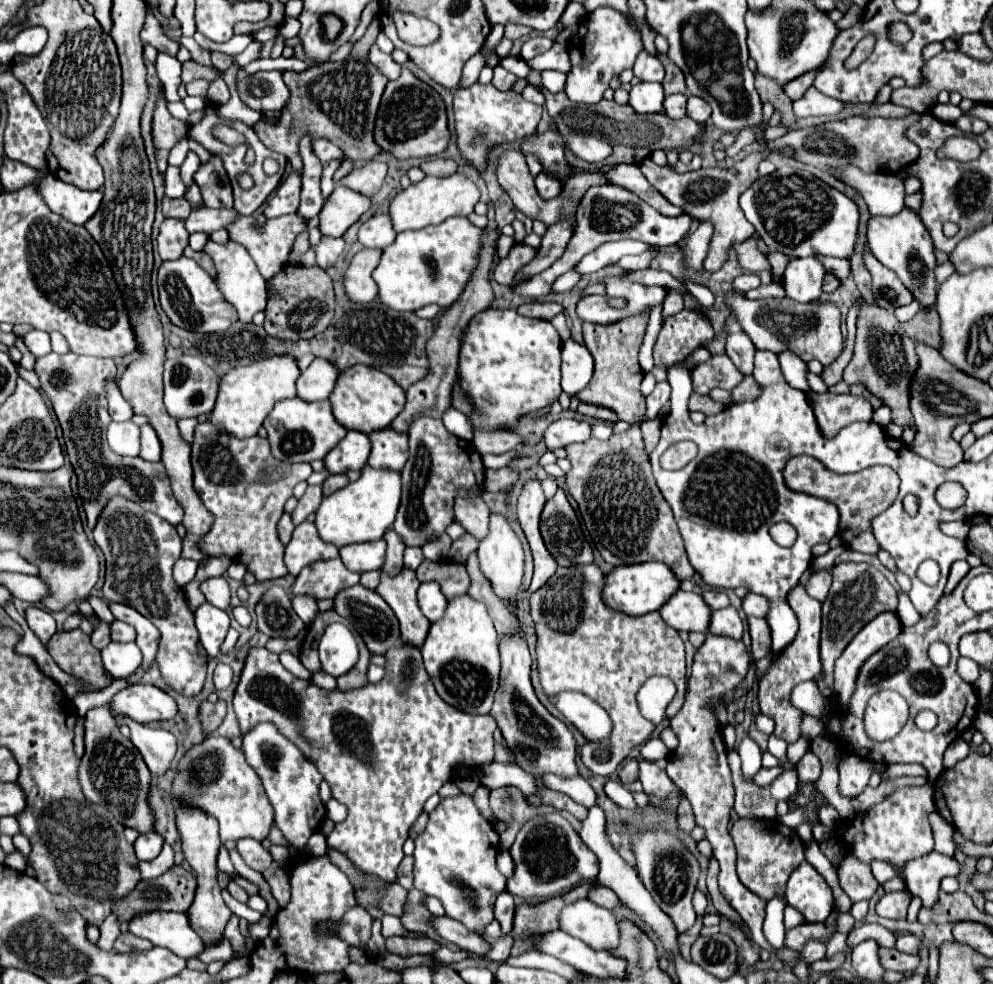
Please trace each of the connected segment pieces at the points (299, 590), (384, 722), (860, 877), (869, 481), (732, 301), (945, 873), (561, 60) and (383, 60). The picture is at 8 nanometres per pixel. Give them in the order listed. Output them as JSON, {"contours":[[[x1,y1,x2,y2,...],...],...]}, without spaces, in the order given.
{"contours":[[[340,557,316,561,300,571,292,587,292,595,314,595,316,599,334,599,340,589,352,587,358,581,360,575,348,571]],[[396,645,392,647,388,653,386,653,386,659,388,659,388,665,386,665,386,677,382,683,378,685,366,685,364,689,354,689,352,693,340,693,340,689,336,691,324,691,316,685,312,685,310,681,300,681,296,679,292,673,288,673,280,661,278,661,278,655,268,651,266,647,252,647,246,655,246,661,244,661,244,669,240,673,240,681,238,681,238,687,234,691,234,711,236,711,236,717,238,717,238,723,240,723,240,729,242,733,248,733,248,729,252,729,252,725,260,723,260,721,272,721,276,727,280,727,280,731,284,733,284,737,292,739,292,743,302,751,306,753,306,757,310,757,310,761,320,769,320,773,324,775,324,779,330,783,330,789,332,789,332,797,340,803,344,803,348,807,348,815,342,823,336,823,336,827,332,829,332,833,328,835,328,847,330,849,336,849,340,851,342,855,346,855,352,865,356,869,360,869,362,873,366,875,372,875,376,877,376,887,378,889,384,889,386,885,390,883,396,883,396,869,404,857,402,853,402,843,408,839,408,829,412,827,412,823,420,817,422,813,422,807,426,803,426,799,434,793,438,793,438,789,448,783,452,779,452,775,460,769,478,769,480,765,484,763,490,763,494,759,494,739,492,739,492,733,496,729,496,721,492,719,492,715,468,715,468,713,462,713,458,709,454,709,452,705,448,705,446,701,442,701,434,689,434,685,428,681,428,673,424,669,424,663,422,663,422,657,420,657,420,651,418,649,410,649,410,645]],[[854,857,842,859,838,867,838,879,840,879,840,887,852,901,870,899,878,889,878,881,872,877,870,865,860,863]],[[800,455,800,457,792,457,784,469,784,479,786,485,792,491,804,491,810,495,818,495,822,499,830,499,832,503,838,505,840,509,840,531,838,535,844,539,844,543,850,549,856,549,860,553,878,553,880,545,872,533,872,519,876,515,880,515,884,509,888,509,888,505,892,505,892,501,896,499,898,493,898,485,900,479,896,477,896,473,888,467,868,467,860,473,854,475,836,475,828,469,824,469,824,465,808,455]],[[728,295,728,305,736,313,744,333,750,337,756,349,768,349,772,353,792,351,804,363,818,359,824,367,834,363,842,353,844,337,840,331,840,311,834,303,798,303,792,299,756,299,750,301,744,295]],[[932,851,928,857,918,857,908,863,906,881,908,891,922,899,922,907,932,909,938,901,940,881,944,877,956,877,960,873,960,865,954,857]],[[554,43,552,49,548,49,544,53,544,57,536,57,530,61,532,69,554,69,554,71,562,71,562,73,570,73,570,55,568,49,560,43]],[[372,45,370,47,370,61,380,69,380,73,384,73,388,79,394,79,394,77,398,77,400,75,400,65,390,57,390,55,386,55,386,53,382,53,380,49,378,49,378,45]]]}

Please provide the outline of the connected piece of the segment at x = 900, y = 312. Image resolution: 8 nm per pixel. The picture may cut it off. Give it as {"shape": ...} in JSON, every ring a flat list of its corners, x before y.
{"shape":[[914,301,910,303,910,305,904,305,904,307,898,307,896,311,894,311,894,315,896,315,896,319,898,321,902,321,902,323,906,323,906,321,910,321,916,313,918,313,918,309,920,309,920,305,916,305]]}

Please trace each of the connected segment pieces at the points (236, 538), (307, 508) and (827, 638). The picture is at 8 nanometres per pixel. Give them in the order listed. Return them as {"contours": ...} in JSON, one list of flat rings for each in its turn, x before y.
{"contours":[[[210,421,194,429,192,441,194,489,206,509,214,515,210,533,202,539,202,549,208,555,228,555,246,565,258,581,284,577,284,545,278,539,276,523,284,513,284,503,292,497,296,483,306,481,312,473,308,463,278,461,270,453,266,439,254,435,240,441,228,433,220,433]],[[320,485,308,487,306,493,304,493,304,497,298,501,296,509,292,511,294,525,300,525,310,513,314,513,320,507,320,501,322,501,322,487]],[[838,563,832,569,832,587,828,601,822,603,822,637,820,637,820,661,822,661,822,679,818,683,824,697,832,695,832,671,834,661,842,655,842,649,852,641,852,637,878,613,896,611,898,597,896,589,888,579,872,565,866,563]]]}

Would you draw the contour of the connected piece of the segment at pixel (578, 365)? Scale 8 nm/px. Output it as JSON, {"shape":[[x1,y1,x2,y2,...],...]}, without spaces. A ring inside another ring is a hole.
{"shape":[[568,339,562,343,562,391,570,397,578,395,592,379,594,371,594,359,590,351,576,343,574,339]]}

